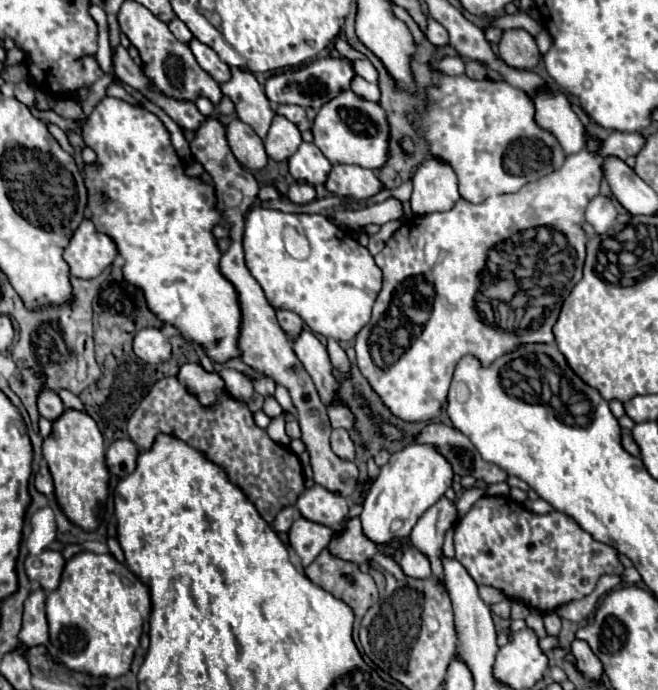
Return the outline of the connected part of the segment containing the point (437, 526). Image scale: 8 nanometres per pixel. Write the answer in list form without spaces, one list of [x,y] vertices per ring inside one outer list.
[[[442,496],[434,506],[430,506],[416,522],[412,528],[410,540],[412,544],[422,550],[430,558],[432,566],[432,576],[442,582],[442,544],[444,544],[444,534],[456,524],[458,520],[458,510],[452,500]]]

